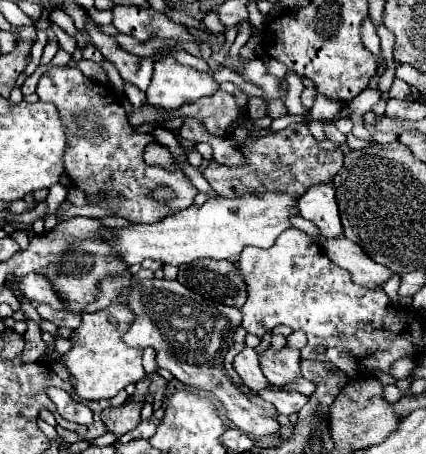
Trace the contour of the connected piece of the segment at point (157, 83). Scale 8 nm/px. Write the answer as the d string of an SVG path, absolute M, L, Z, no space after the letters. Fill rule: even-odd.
M172 56L154 62L152 82L146 90L146 100L160 108L180 108L182 104L196 102L198 98L212 96L218 82L196 68L180 66Z

